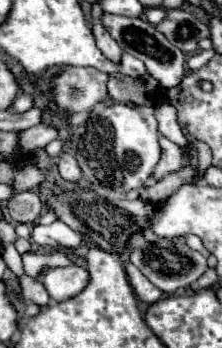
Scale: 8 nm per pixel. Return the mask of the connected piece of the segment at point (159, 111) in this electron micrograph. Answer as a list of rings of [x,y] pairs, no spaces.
[[[158,102],[154,106],[154,114],[158,120],[158,130],[162,136],[166,136],[168,140],[172,140],[174,144],[182,146],[182,148],[190,148],[192,144],[186,140],[186,136],[180,130],[178,118],[176,118],[176,108],[168,102]]]

